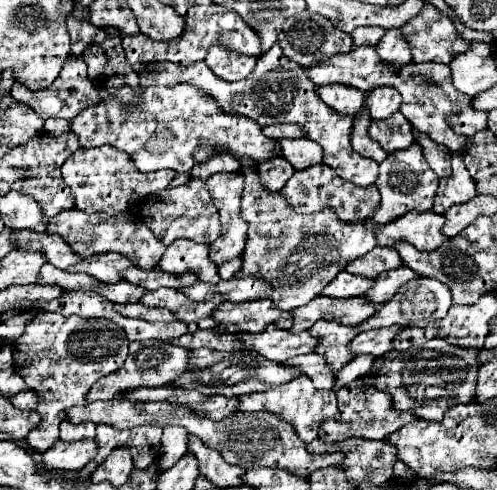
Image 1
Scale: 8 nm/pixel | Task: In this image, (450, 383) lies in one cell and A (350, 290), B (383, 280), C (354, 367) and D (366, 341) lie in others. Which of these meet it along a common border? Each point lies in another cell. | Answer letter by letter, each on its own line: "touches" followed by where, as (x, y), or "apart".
A: apart
B: apart
C: touches (370, 368)
D: touches (384, 354)

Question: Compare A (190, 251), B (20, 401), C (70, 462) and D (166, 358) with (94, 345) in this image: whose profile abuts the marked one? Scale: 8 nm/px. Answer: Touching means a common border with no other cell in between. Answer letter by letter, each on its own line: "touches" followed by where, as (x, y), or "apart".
A: apart
B: touches (39, 395)
C: touches (50, 445)
D: touches (116, 369)

